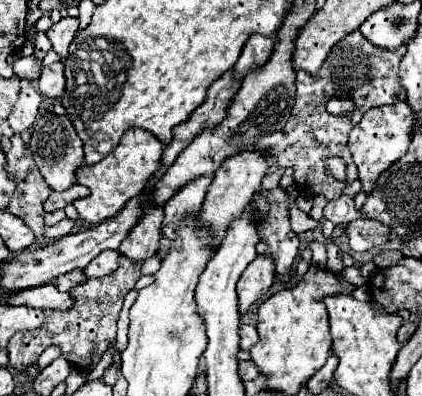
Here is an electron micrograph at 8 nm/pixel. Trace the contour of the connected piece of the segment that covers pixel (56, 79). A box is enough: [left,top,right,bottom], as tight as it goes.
[39,61,65,99]

